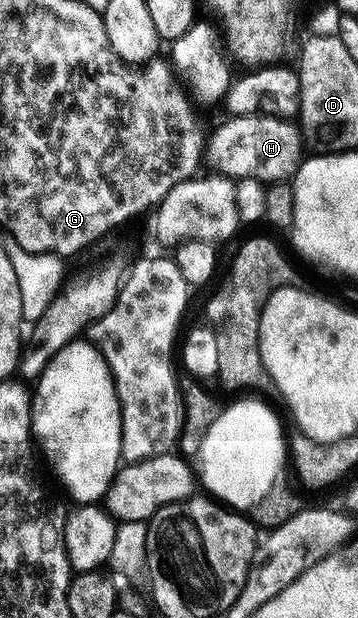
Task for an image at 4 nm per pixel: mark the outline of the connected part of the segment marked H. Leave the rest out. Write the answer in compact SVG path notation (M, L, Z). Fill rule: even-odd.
M266 114L231 116L209 140L209 164L216 173L232 178L252 176L264 182L287 182L304 163L305 137L290 119Z

